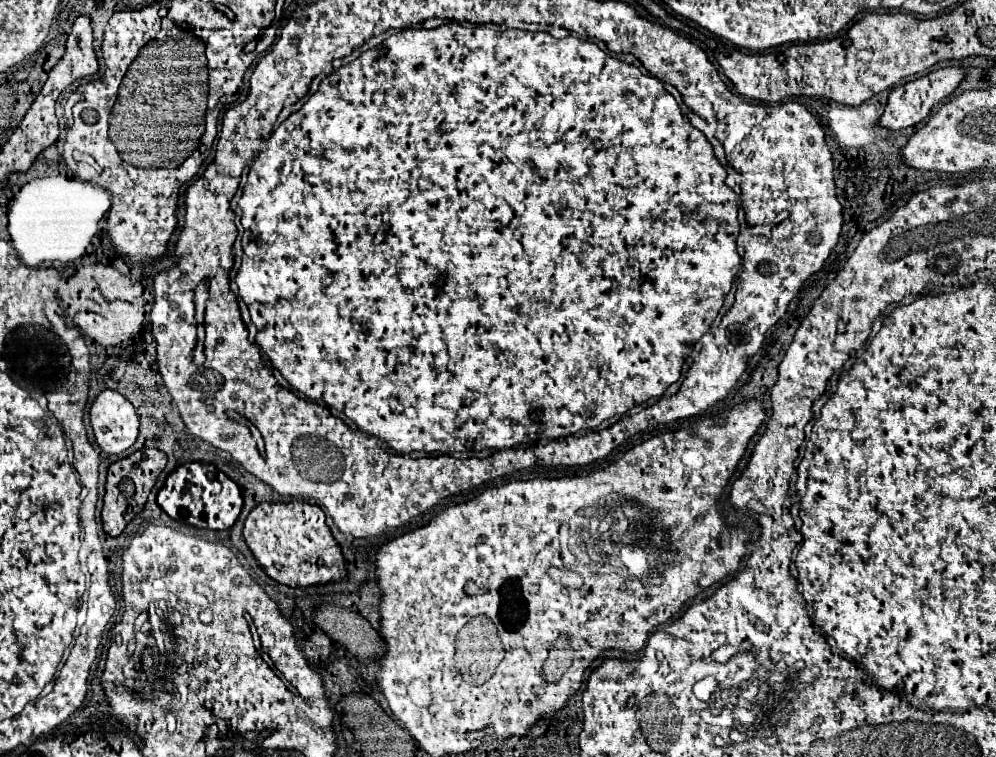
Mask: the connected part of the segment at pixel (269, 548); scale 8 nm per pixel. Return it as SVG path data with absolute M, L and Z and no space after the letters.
M306 501L260 503L250 511L244 523L244 539L256 557L256 563L276 583L288 587L310 587L338 581L346 575L340 545L334 541L324 511L318 505Z

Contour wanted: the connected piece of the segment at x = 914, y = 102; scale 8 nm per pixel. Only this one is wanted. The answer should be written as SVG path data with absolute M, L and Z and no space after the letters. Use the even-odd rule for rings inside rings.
M944 67L944 69L936 69L920 79L914 79L902 87L892 89L890 97L888 97L888 105L884 109L884 115L880 117L878 125L884 129L904 129L904 127L914 127L918 125L922 119L928 117L928 113L932 111L934 105L938 105L942 99L946 99L956 87L958 83L964 79L964 71L962 67Z

